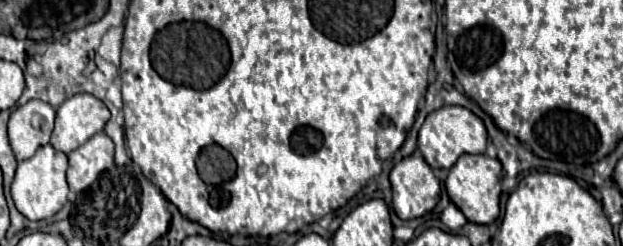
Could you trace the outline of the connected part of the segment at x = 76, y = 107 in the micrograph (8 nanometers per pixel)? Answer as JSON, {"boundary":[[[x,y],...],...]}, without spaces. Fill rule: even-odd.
{"boundary":[[[89,93],[73,95],[57,109],[51,145],[63,153],[71,153],[103,131],[109,117],[109,109],[97,97]]]}

